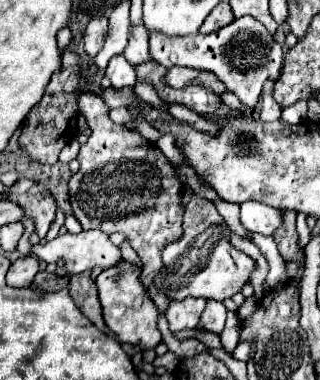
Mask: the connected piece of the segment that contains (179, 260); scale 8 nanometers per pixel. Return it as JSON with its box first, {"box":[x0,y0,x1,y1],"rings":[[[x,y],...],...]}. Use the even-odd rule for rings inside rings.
{"box":[153,194,255,302],"rings":[[[193,194],[191,202],[185,208],[183,236],[179,240],[171,242],[169,246],[165,246],[163,268],[161,268],[161,274],[157,274],[153,284],[169,300],[183,300],[183,298],[191,296],[191,298],[205,298],[205,300],[221,300],[223,302],[225,298],[231,298],[235,292],[241,292],[241,288],[243,288],[243,284],[247,284],[253,268],[255,268],[255,262],[247,254],[235,250],[229,244],[229,228],[223,222],[223,218],[219,216],[219,212],[215,210],[215,206],[211,202],[199,198],[197,194]]]}

